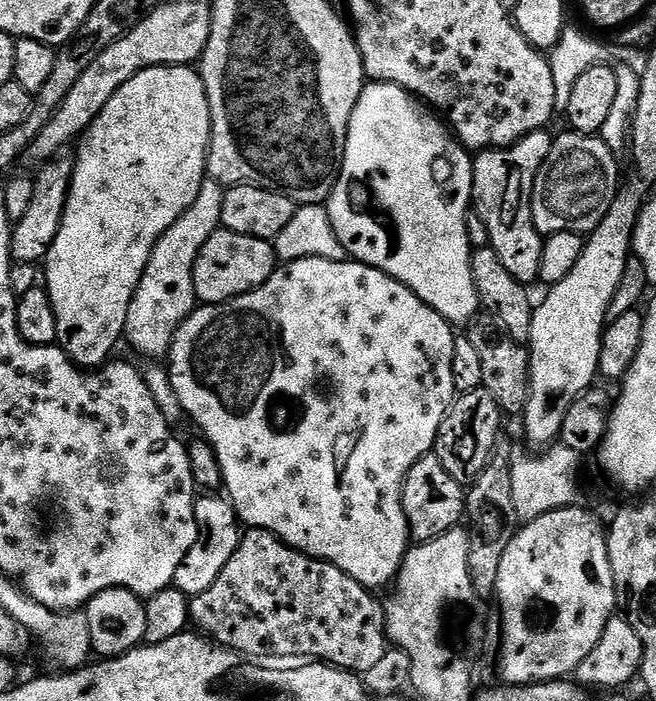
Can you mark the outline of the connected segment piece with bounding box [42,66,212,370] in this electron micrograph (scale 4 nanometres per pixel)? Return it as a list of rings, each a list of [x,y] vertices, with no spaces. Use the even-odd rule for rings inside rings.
[[[165,66],[163,68],[144,68],[138,74],[134,74],[134,78],[130,78],[130,82],[126,82],[120,87],[114,94],[114,98],[110,98],[110,102],[106,102],[102,114],[98,114],[98,118],[94,118],[94,122],[80,137],[78,147],[75,149],[77,152],[74,152],[72,181],[68,187],[68,201],[62,214],[62,226],[58,226],[58,238],[54,238],[54,242],[48,247],[48,255],[42,261],[42,280],[52,303],[54,318],[58,322],[56,338],[59,347],[64,349],[64,353],[77,366],[85,370],[95,370],[109,363],[116,343],[121,343],[130,302],[138,290],[138,282],[142,282],[146,262],[150,262],[150,254],[154,250],[158,238],[162,238],[162,234],[166,234],[166,230],[170,230],[170,226],[174,226],[174,222],[178,222],[178,218],[182,218],[182,214],[186,214],[186,210],[190,210],[190,206],[194,206],[194,198],[198,198],[198,190],[202,190],[202,182],[206,179],[208,143],[211,133],[210,106],[206,98],[204,80],[200,77],[199,71],[192,66]]]

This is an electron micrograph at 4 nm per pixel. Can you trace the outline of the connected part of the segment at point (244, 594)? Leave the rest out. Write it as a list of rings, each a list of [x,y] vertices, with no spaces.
[[[248,528],[240,537],[234,558],[230,558],[222,574],[218,574],[218,582],[214,582],[210,590],[191,597],[190,620],[203,635],[225,648],[233,648],[244,658],[304,656],[300,658],[315,658],[333,668],[363,674],[374,670],[390,650],[384,630],[384,605],[372,596],[375,595],[369,589],[354,582],[354,578],[338,570],[338,566],[291,548],[275,532]]]

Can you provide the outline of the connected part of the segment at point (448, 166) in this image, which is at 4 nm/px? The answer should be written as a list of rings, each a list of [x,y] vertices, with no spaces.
[[[368,82],[365,83],[362,94],[358,98],[358,106],[354,106],[354,114],[350,118],[348,137],[344,147],[344,161],[340,163],[340,177],[337,178],[334,190],[326,201],[328,217],[334,226],[334,234],[338,234],[338,242],[342,242],[342,246],[351,259],[356,260],[359,264],[365,264],[390,274],[390,278],[402,282],[402,286],[406,286],[411,292],[418,294],[418,298],[422,298],[422,302],[426,302],[426,306],[430,306],[438,314],[442,314],[442,318],[453,326],[459,326],[459,324],[464,326],[477,319],[482,308],[472,273],[474,249],[466,234],[466,218],[472,202],[472,161],[473,157],[470,155],[469,149],[465,148],[455,135],[450,134],[447,123],[435,111],[422,106],[421,101],[398,86]]]

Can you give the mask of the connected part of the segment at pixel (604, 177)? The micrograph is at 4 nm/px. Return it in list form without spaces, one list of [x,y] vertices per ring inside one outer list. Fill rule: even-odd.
[[[564,130],[561,136],[557,135],[553,139],[550,154],[538,170],[532,191],[532,217],[541,236],[547,238],[563,232],[587,234],[600,225],[622,188],[620,164],[616,161],[616,156],[614,149],[599,135],[584,136],[581,132]]]

